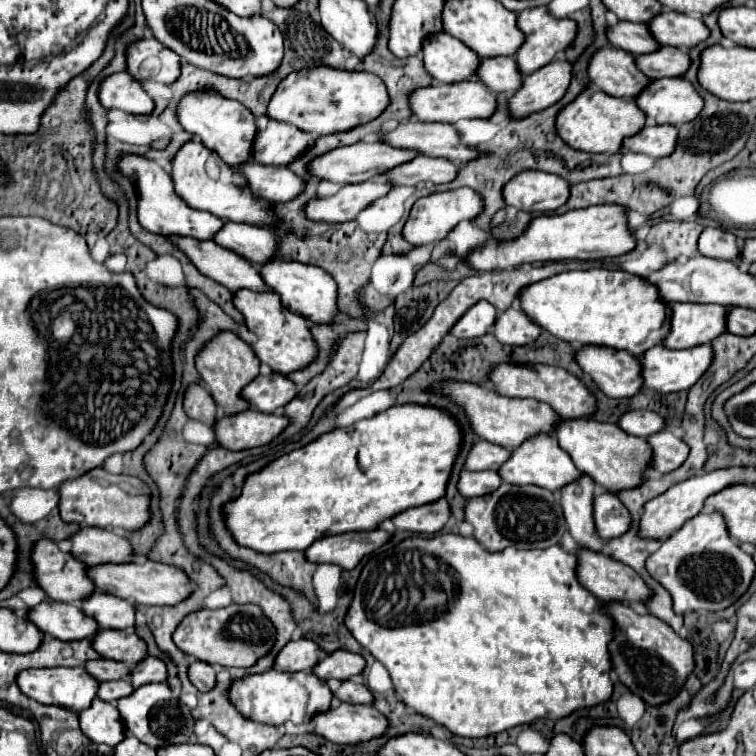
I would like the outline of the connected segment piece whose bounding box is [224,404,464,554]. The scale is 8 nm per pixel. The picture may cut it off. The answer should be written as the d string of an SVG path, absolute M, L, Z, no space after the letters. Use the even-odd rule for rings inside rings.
M422 404L392 406L374 418L324 434L308 446L274 460L264 470L250 474L244 482L242 494L224 508L226 526L232 530L236 542L252 546L252 550L260 550L262 554L306 550L326 536L374 530L382 520L388 520L412 506L436 502L446 494L462 440L462 426L448 410ZM360 452L366 452L366 456L362 458Z

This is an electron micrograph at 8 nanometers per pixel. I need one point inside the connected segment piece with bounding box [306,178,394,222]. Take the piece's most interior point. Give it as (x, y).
(352, 199)

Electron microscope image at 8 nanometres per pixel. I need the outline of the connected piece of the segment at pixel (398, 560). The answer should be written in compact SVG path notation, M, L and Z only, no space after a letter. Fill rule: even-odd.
M434 534L434 536L412 536L412 538L406 538L404 542L400 542L382 562L370 562L370 566L366 568L364 566L364 570L362 570L362 574L360 574L360 578L358 578L358 584L356 584L356 590L354 590L354 600L352 600L352 604L350 604L350 610L348 610L348 614L346 614L346 626L348 626L348 630L352 632L352 636L378 660L378 662L382 662L384 666L386 666L386 670L390 672L390 676L392 676L392 682L394 682L394 688L396 688L396 694L404 700L404 704L406 706L410 706L410 708L414 708L418 714L422 714L422 716L426 716L426 718L430 718L430 720L434 720L436 724L440 724L440 726L446 726L452 734L456 734L456 736L466 736L466 738L480 738L480 736L490 736L490 734L498 734L498 732L504 732L504 730L510 730L510 728L514 728L514 726L520 726L520 724L526 724L526 722L532 722L532 720L536 720L536 718L552 718L552 720L560 720L560 718L564 718L564 716L570 716L574 710L580 710L580 708L592 708L592 706L596 706L596 704L600 704L600 702L606 702L606 700L610 700L610 696L612 696L612 690L614 690L614 684L612 684L612 680L610 680L610 670L612 670L612 658L610 658L610 652L608 652L608 644L612 642L612 638L614 638L614 620L610 618L610 614L608 614L608 610L606 610L606 606L604 606L604 602L600 602L592 592L588 592L584 586L580 586L580 582L578 582L578 578L576 578L576 564L578 564L578 558L574 556L574 554L568 554L568 552L564 552L560 546L550 546L550 548L546 548L546 550L516 550L516 548L508 548L508 550L502 550L500 554L492 554L492 552L488 552L488 550L484 550L474 538L464 538L464 536L460 536L460 534ZM448 578L456 578L456 582L458 582L458 588L448 588L448 582L452 584L452 580L448 580Z

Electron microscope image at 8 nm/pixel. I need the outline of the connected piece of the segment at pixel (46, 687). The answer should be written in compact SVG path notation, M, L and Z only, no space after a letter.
M36 668L36 670L24 670L18 674L18 686L20 690L44 704L54 704L54 706L64 706L64 708L74 708L74 712L86 710L92 700L96 698L100 682L92 678L92 674L86 672L86 668Z

